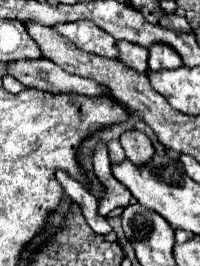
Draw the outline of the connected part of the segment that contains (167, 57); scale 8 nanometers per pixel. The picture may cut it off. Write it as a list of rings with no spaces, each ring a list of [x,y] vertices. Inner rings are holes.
[[[153,44],[149,46],[149,70],[157,72],[163,68],[179,68],[183,66],[181,56],[173,52],[173,48],[167,48],[165,44]]]

